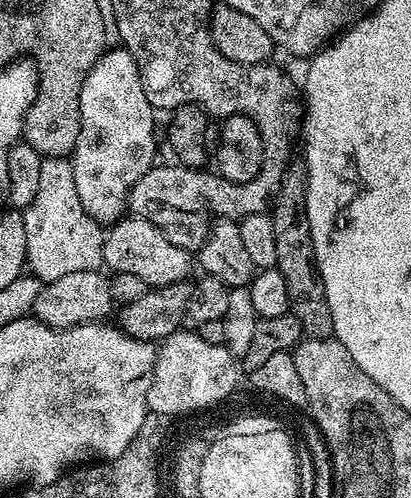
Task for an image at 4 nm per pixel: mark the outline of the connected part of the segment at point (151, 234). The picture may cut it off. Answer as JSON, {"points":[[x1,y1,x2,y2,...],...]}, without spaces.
{"points":[[124,216,114,223,104,233,103,236,103,266,108,271,114,272,116,275,128,273,137,276,143,280,147,286,154,288,157,286,172,286,175,282,182,282,188,277,191,266,193,270,193,258,188,251,177,248,177,244,173,244,173,240,169,240,161,232,161,228,157,228,149,220,137,218,134,216]]}

